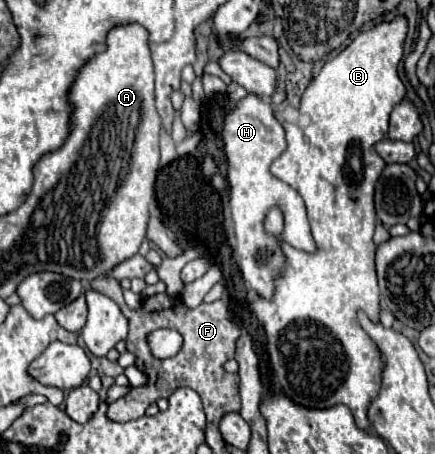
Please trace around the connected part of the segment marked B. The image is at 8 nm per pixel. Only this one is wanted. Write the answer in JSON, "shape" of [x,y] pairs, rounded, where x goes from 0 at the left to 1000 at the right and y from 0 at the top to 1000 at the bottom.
{"shape":[[[926,35],[908,40],[903,48],[871,53],[857,66],[830,70],[789,115],[779,115],[766,132],[752,132],[738,159],[706,189],[687,233],[687,264],[678,273],[655,273],[660,330],[623,361],[623,383],[660,401],[697,436],[729,551],[678,551],[660,533],[641,529],[655,577],[641,595],[641,608],[628,617],[632,643],[623,656],[586,652],[572,665],[577,687],[609,722],[614,775],[623,789],[628,841],[637,859],[701,899],[743,903],[770,890],[793,890],[830,947],[853,938],[844,903],[871,863],[871,828],[885,802],[880,780],[834,731],[821,705],[821,687],[839,683],[853,709],[871,714],[871,630],[862,604],[857,533],[857,410],[871,392],[871,379],[885,370],[885,357],[862,335],[857,317],[890,300],[899,238],[931,211],[931,189],[913,159],[913,141],[926,128],[931,75],[936,44]]]}

